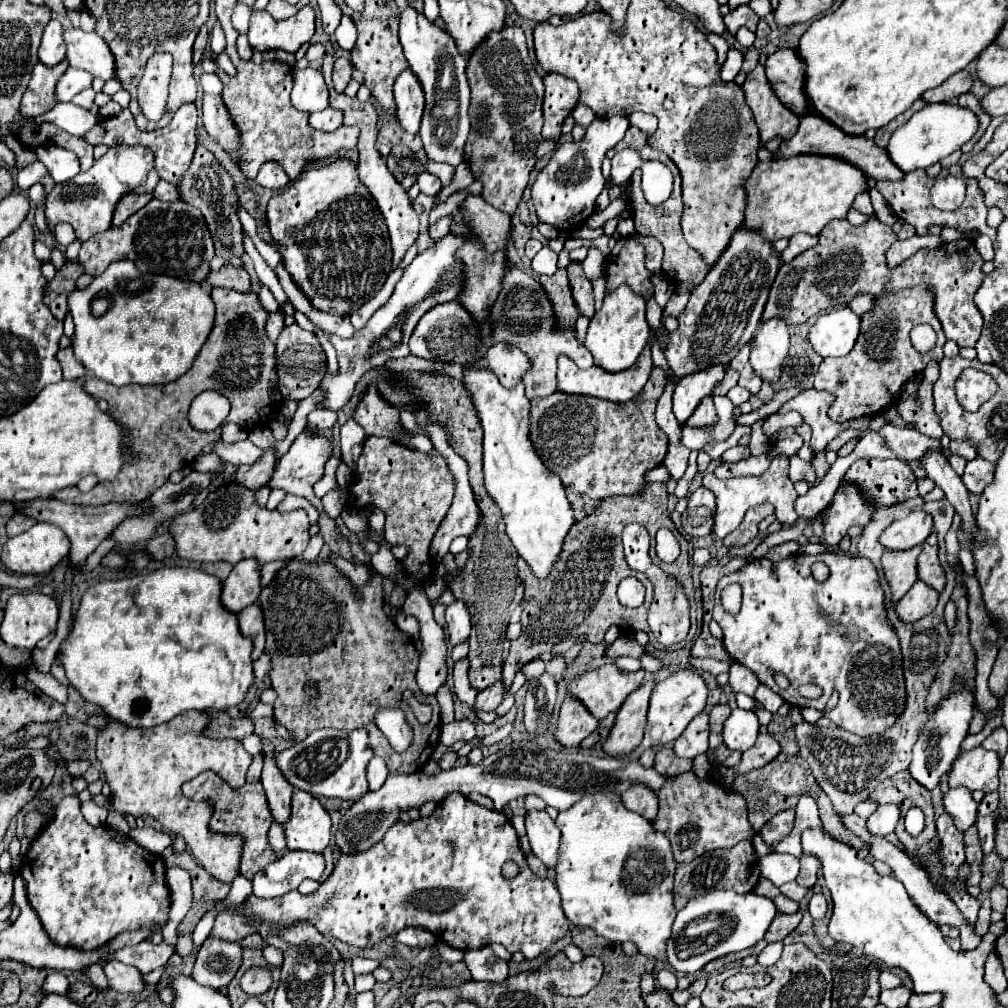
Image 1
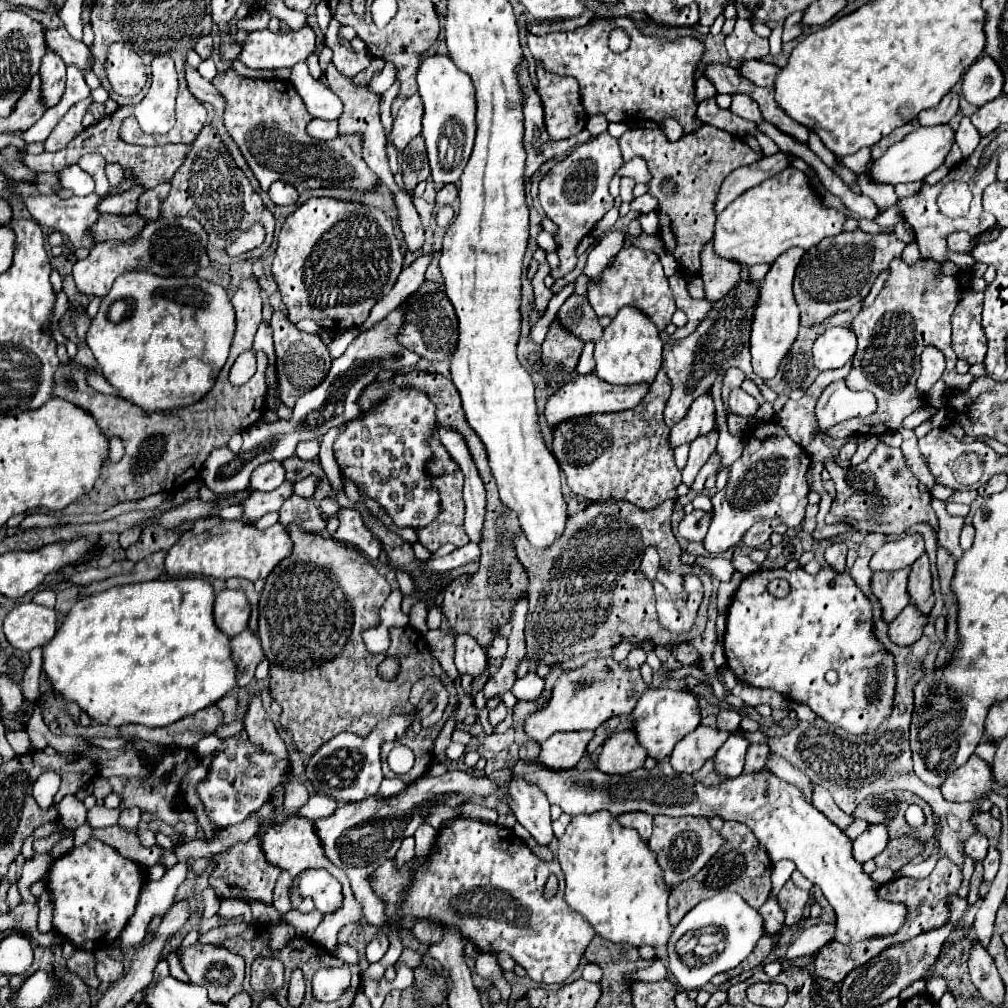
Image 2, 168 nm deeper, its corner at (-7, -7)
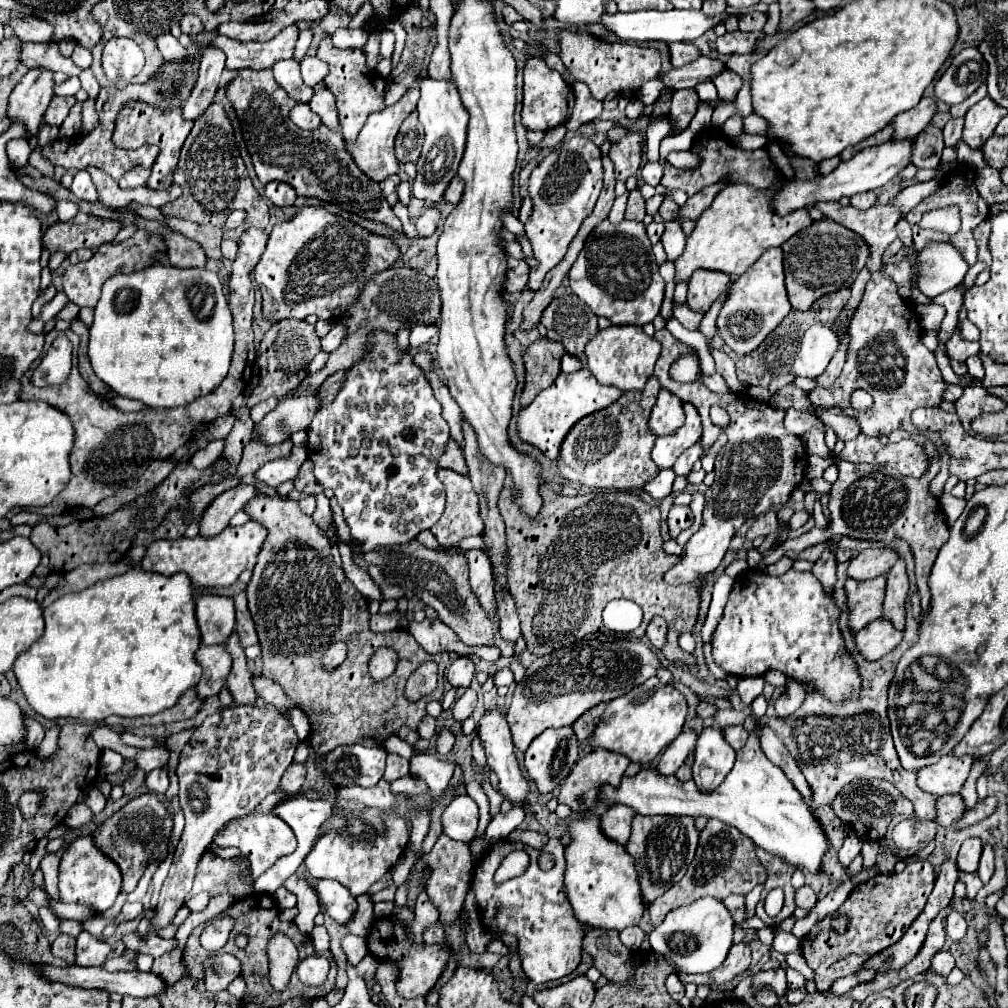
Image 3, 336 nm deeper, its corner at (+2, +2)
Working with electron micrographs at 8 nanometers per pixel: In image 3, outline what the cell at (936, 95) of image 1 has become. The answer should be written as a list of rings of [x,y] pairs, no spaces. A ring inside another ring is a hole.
[[[922,98],[922,102],[914,106],[912,110],[900,112],[892,120],[892,128],[894,128],[892,140],[904,140],[904,138],[918,136],[920,130],[924,130],[930,124],[934,112],[936,112],[936,102],[932,98]]]

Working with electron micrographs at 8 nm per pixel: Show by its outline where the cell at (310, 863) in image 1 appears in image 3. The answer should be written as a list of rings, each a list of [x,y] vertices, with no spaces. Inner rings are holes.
[[[320,880],[318,896],[326,912],[342,926],[346,926],[356,914],[356,898],[348,892],[348,888],[340,886],[340,882]]]

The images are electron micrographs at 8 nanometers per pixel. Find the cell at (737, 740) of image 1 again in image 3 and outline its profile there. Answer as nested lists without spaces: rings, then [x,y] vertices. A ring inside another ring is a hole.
[[[712,726],[704,728],[704,732],[700,734],[694,756],[692,780],[696,782],[700,792],[712,792],[732,770],[736,752],[732,750],[732,746],[728,746],[728,742],[724,742],[720,728]]]

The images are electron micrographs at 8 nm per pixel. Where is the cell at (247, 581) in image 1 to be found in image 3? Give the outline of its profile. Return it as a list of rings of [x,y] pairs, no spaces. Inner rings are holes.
[[[204,594],[196,600],[196,622],[200,644],[224,644],[234,630],[234,600],[226,596]]]

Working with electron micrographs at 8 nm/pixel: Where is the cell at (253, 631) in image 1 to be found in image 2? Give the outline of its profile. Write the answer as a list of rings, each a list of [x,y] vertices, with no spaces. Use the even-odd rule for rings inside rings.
[[[245,629],[241,635],[231,637],[231,647],[233,647],[233,659],[237,663],[237,685],[245,687],[255,675],[257,665],[265,657],[261,641],[257,633],[251,629]]]

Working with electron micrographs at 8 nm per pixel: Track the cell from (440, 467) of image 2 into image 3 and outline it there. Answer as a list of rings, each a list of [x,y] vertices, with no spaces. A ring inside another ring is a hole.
[[[454,440],[448,442],[448,450],[440,458],[440,468],[450,468],[450,470],[454,470],[458,474],[464,474],[464,476],[468,474],[464,452],[462,452],[462,448]]]

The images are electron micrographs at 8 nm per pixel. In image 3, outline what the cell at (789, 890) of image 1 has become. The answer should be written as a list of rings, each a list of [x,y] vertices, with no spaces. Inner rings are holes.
[[[756,848],[756,856],[760,858],[760,862],[764,862],[766,870],[768,870],[768,880],[764,882],[764,890],[762,890],[762,900],[758,902],[758,918],[766,924],[766,926],[778,926],[782,920],[790,918],[796,910],[796,902],[794,902],[794,888],[790,884],[790,878],[794,874],[794,866],[790,866],[788,862],[784,862],[780,856],[774,856],[774,854],[768,854],[766,850],[760,850]],[[772,888],[782,888],[784,890],[784,908],[782,912],[776,916],[776,918],[770,918],[764,910],[764,898],[766,894],[772,890]]]

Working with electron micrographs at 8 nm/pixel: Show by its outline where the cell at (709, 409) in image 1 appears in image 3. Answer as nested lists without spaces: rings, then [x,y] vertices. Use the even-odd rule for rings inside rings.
[[[696,442],[692,448],[688,448],[688,450],[676,460],[674,474],[688,478],[690,472],[692,472],[692,466],[694,466],[694,462],[700,458],[700,454],[702,454],[702,448],[700,448],[700,442]]]

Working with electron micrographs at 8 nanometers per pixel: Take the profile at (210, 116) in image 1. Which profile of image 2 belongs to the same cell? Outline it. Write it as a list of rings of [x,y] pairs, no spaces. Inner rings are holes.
[[[187,65],[187,83],[189,83],[189,89],[193,91],[193,95],[201,101],[201,103],[211,103],[213,105],[213,109],[215,109],[215,113],[217,113],[217,117],[223,117],[223,113],[225,113],[225,107],[227,107],[227,101],[225,101],[225,97],[213,87],[213,83],[211,81],[207,81],[207,79],[203,79],[195,69],[191,69],[189,65]]]

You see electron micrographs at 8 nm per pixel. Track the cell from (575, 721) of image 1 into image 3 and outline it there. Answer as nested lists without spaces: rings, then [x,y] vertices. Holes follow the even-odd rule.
[[[572,726],[560,730],[544,730],[526,750],[526,772],[538,786],[538,792],[550,796],[564,782],[580,754],[580,742],[572,734]]]

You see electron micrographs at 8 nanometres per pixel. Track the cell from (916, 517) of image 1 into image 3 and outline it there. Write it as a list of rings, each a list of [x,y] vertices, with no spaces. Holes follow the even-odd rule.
[[[882,548],[882,550],[862,550],[848,564],[846,576],[848,578],[854,578],[858,582],[872,580],[872,578],[878,578],[878,576],[886,574],[896,564],[896,560],[898,560],[898,556],[890,548]]]

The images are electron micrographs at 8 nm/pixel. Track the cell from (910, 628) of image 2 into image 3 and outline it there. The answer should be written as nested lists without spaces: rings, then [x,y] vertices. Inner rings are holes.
[[[882,618],[870,622],[860,632],[854,634],[856,648],[868,662],[880,660],[896,644],[900,644],[900,638],[902,638],[902,632],[892,630],[892,626],[888,626],[888,622],[884,622]]]

